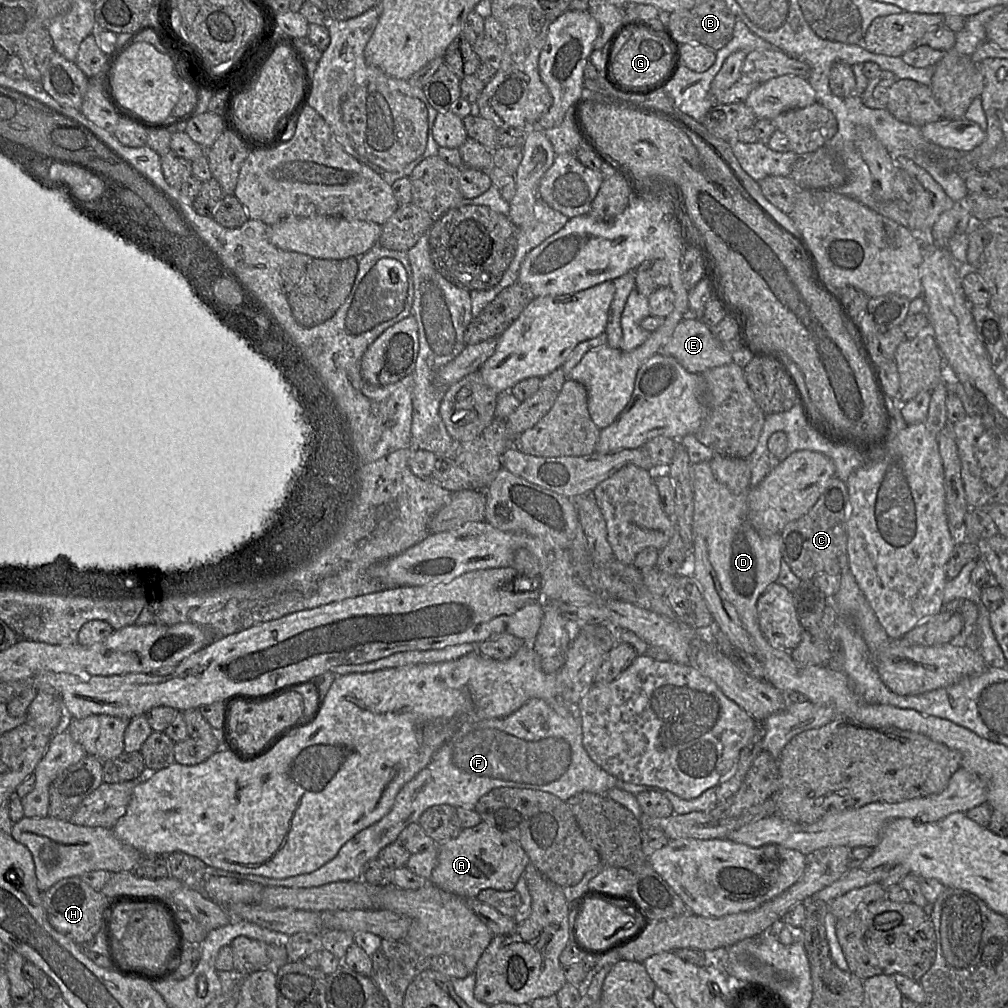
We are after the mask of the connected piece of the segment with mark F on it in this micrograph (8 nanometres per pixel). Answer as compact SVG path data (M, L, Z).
M530 699L527 701L523 706L521 706L518 710L510 714L509 716L506 716L504 718L499 718L499 719L488 719L488 720L481 720L478 722L472 722L472 723L467 723L463 726L461 726L439 749L436 751L436 753L433 755L431 761L429 764L422 769L411 781L406 783L403 788L399 791L399 793L396 796L395 802L391 810L386 814L381 820L376 822L375 824L363 829L359 833L357 833L354 837L352 837L350 840L348 840L339 850L337 855L324 864L322 867L317 869L314 872L308 873L308 874L302 874L298 876L293 876L285 879L272 879L272 878L267 878L263 876L258 876L258 875L251 875L247 874L247 877L244 877L244 881L251 881L258 883L262 885L264 888L266 887L285 887L285 888L313 888L313 887L320 887L323 885L327 885L330 883L335 883L335 882L347 882L347 881L356 881L356 880L362 880L362 871L363 867L367 862L370 860L376 859L379 852L386 847L387 845L394 843L399 834L411 823L417 823L420 816L430 807L435 806L435 805L440 805L440 804L448 804L452 805L454 807L462 807L467 810L475 810L476 804L479 801L479 799L486 795L488 792L495 788L500 788L500 787L511 787L511 788L522 788L522 789L533 789L533 790L541 790L544 792L548 792L553 794L554 796L560 798L563 801L567 801L569 798L574 796L575 794L578 794L580 792L588 791L594 794L598 795L606 795L607 792L612 789L612 788L619 788L622 790L625 790L627 792L630 792L633 794L635 797L638 793L640 792L646 792L646 791L655 791L658 792L662 795L664 795L672 804L674 814L688 814L691 812L704 812L704 811L709 811L712 809L716 804L717 804L717 797L716 797L716 787L710 788L706 790L704 793L702 793L699 797L691 799L691 800L685 800L683 798L678 797L674 793L656 787L656 786L646 786L646 785L637 785L629 782L624 782L608 772L606 772L604 769L602 769L598 764L596 764L588 755L587 751L585 750L583 746L583 733L582 733L582 725L581 721L577 715L577 712L574 709L574 712L576 714L570 714L569 716L561 716L559 715L546 701L541 700L541 699Z

